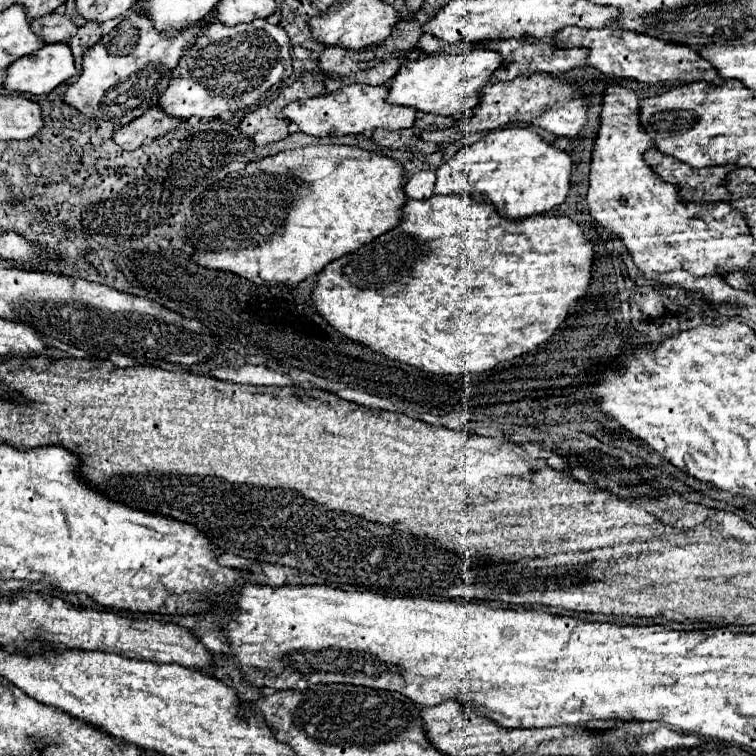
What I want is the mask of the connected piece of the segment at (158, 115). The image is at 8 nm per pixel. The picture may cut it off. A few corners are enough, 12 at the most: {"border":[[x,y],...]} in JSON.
{"border":[[159,106],[115,132],[115,142],[135,150],[175,130],[183,120]]}

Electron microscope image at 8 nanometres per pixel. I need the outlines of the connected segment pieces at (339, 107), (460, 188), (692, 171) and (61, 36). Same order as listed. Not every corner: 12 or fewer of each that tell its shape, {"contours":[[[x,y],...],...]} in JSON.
{"contours":[[[351,84],[281,114],[311,136],[411,128],[387,86]],[[507,126],[437,168],[435,194],[507,220],[563,204],[573,162]],[[657,148],[645,162],[681,198],[727,200],[735,166],[691,168]],[[51,12],[33,20],[45,42],[69,42],[77,24],[69,14]]]}

